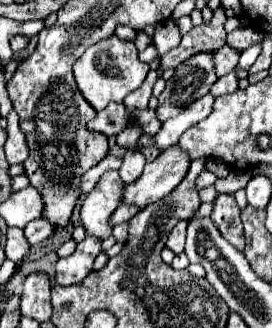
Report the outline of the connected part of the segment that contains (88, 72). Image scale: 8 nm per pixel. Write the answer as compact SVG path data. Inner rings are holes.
M117 35L105 37L99 43L91 45L73 65L75 81L83 97L97 109L105 109L109 103L121 103L125 95L135 91L143 81L145 75L150 71L150 65L139 61L138 50L134 42L119 39ZM109 63L115 73L109 73Z

